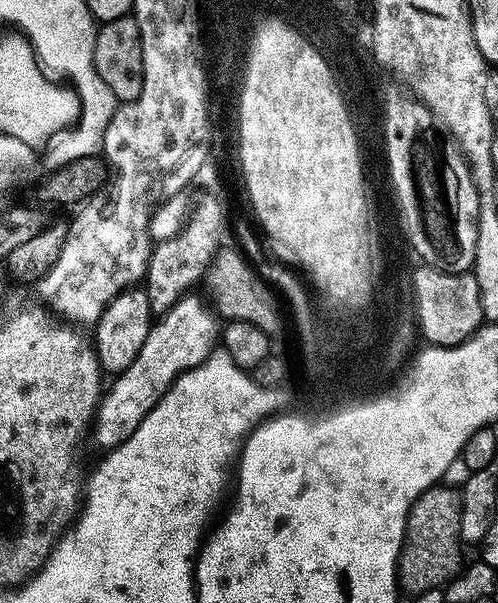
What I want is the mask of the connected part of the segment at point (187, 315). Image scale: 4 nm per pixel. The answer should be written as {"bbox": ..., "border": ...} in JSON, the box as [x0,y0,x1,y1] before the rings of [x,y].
{"bbox":[92,294,220,450],"border":[[[187,294],[182,299],[177,300],[169,310],[161,313],[162,320],[153,325],[144,342],[140,346],[140,354],[136,354],[136,362],[128,366],[128,370],[117,373],[113,377],[114,385],[105,389],[104,395],[98,405],[96,419],[92,424],[92,436],[98,439],[98,444],[102,450],[109,450],[120,446],[144,422],[144,418],[160,402],[160,398],[172,386],[172,382],[182,372],[187,372],[190,368],[195,368],[200,362],[204,362],[210,357],[220,340],[220,320],[217,315],[195,294]]]}

